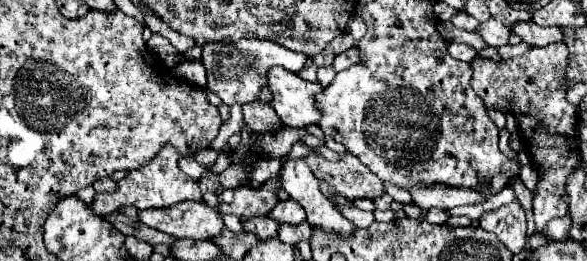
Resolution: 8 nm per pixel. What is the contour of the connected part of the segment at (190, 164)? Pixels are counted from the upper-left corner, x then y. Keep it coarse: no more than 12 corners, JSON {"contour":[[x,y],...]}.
{"contour":[[193,157],[179,159],[179,169],[191,179],[199,179],[209,169]]}

